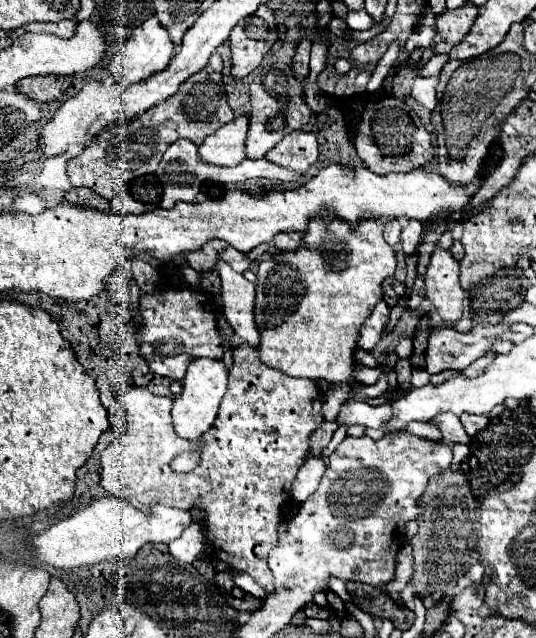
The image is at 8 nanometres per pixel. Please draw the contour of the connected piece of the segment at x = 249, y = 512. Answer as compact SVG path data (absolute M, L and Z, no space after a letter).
M261 361L257 363L259 375L251 375L251 369L247 369L247 367L243 369L243 365L241 365L241 369L235 369L235 367L239 367L239 365L233 365L233 369L229 371L229 373L231 373L231 375L229 375L229 387L227 387L227 395L225 395L223 401L221 401L219 415L217 415L211 431L207 431L207 433L203 435L201 461L199 461L199 465L195 467L195 471L191 471L191 473L175 473L175 471L169 469L169 461L171 461L177 453L181 453L181 451L185 451L185 449L189 449L189 447L191 447L191 449L195 447L195 445L189 443L189 441L181 441L181 439L177 437L177 433L173 431L173 423L171 423L171 405L173 405L173 399L169 399L169 397L157 397L157 395L149 393L147 389L131 389L131 391L123 397L123 403L125 403L125 409L127 409L127 417L129 417L127 431L125 431L119 439L115 439L109 447L105 447L105 449L101 451L101 485L103 485L111 495L121 497L121 499L127 501L129 505L133 505L133 507L137 507L137 509L141 509L141 511L145 511L145 513L149 513L149 507L151 507L151 505L159 505L159 503L161 503L161 505L169 505L169 507L187 509L187 511L193 509L193 507L205 511L205 513L207 513L207 519L205 519L205 525L203 525L203 533L205 533L205 553L207 553L207 557L213 559L213 561L223 561L223 563L227 563L231 569L249 573L267 593L273 593L273 573L269 571L267 555L269 555L269 551L277 545L277 527L279 527L281 505L289 499L289 489L291 489L291 483L293 483L293 479L295 479L295 475L297 475L297 469L301 467L301 463L305 461L305 457L307 457L307 453L309 453L309 435L323 423L321 393L319 393L319 389L317 389L315 381L289 377L289 375L285 375L285 373L281 373L281 371L269 369L269 367L263 365Z

